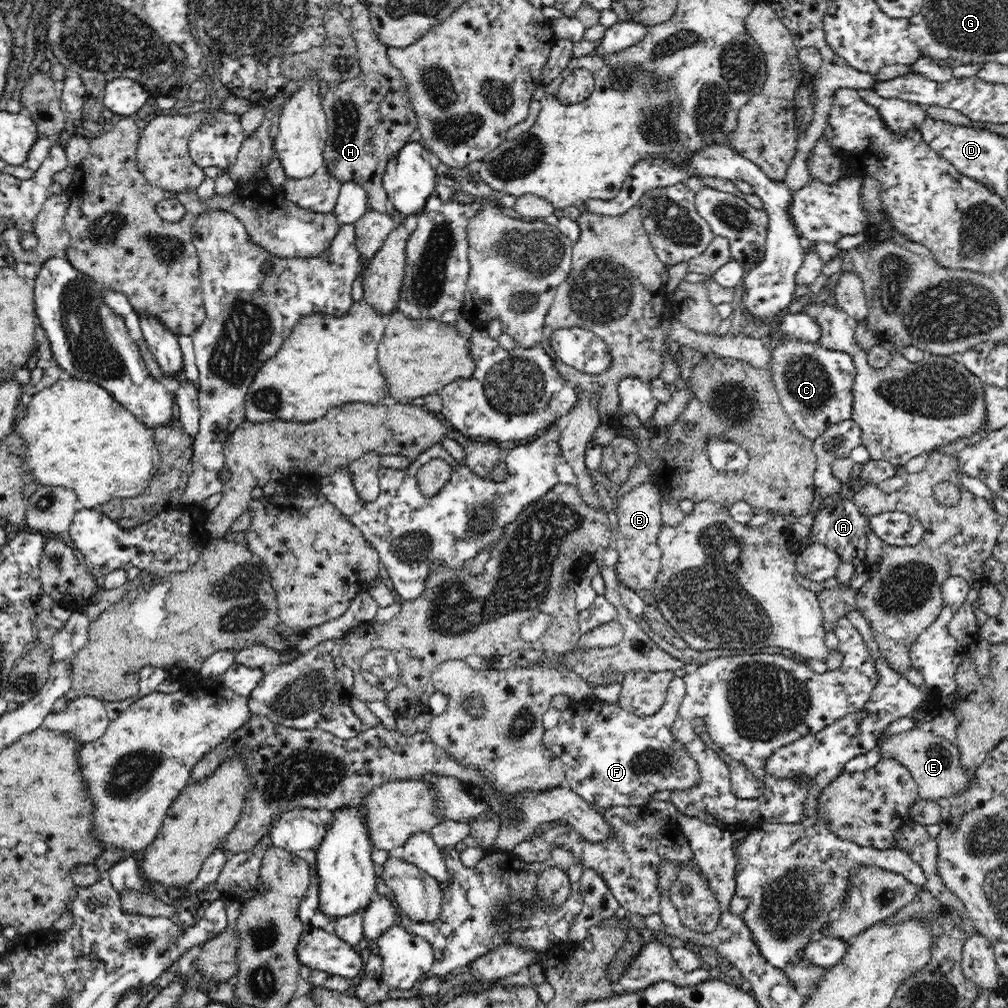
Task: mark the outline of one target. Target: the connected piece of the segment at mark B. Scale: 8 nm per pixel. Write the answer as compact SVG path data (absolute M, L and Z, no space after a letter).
M648 480L634 486L618 501L616 509L618 532L613 541L618 551L616 577L623 586L635 590L642 596L644 590L652 589L658 572L661 570L661 548L657 543L663 520L661 519L661 504L665 498L661 487L654 481Z

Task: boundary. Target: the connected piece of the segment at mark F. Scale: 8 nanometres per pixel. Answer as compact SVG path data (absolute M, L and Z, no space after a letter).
M677 674L670 681L664 704L660 707L660 710L658 710L657 713L651 714L650 716L639 717L634 715L634 713L630 713L626 709L622 708L618 703L610 704L609 702L600 702L594 696L590 696L586 699L582 699L581 701L572 703L567 709L561 711L560 722L558 722L554 728L550 728L550 730L545 731L545 733L542 735L542 740L544 746L546 746L548 750L551 750L556 756L559 756L561 761L564 763L567 780L566 786L574 791L574 793L579 794L580 797L584 798L586 802L590 804L590 806L596 805L597 807L602 807L605 809L610 809L614 806L643 807L652 802L651 797L657 792L662 792L665 790L668 790L670 793L673 791L686 791L692 789L701 782L701 771L700 767L698 767L698 763L694 761L692 755L686 751L686 747L684 747L684 745L682 745L682 743L680 743L680 741L674 737L674 733L672 733L672 725L678 716L679 708L684 697L685 682L683 681L681 674Z

